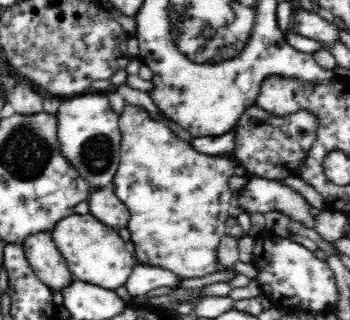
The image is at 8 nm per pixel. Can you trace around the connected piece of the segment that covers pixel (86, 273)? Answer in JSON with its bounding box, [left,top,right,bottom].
[51,213,137,290]

